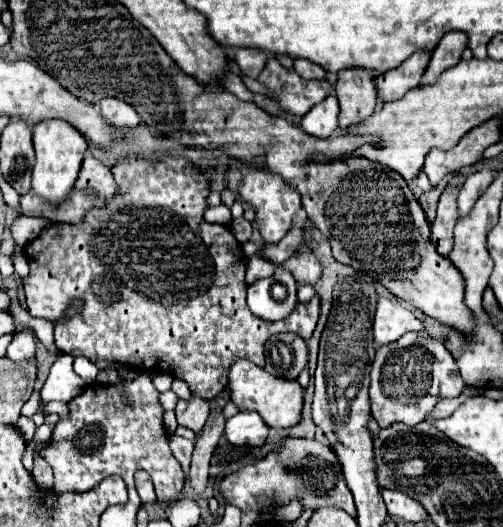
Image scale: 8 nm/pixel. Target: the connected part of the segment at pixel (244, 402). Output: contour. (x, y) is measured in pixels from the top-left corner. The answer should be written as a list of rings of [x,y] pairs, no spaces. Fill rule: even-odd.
[[[236,360],[236,364],[232,364],[228,372],[228,388],[230,388],[230,400],[236,404],[238,410],[258,412],[264,418],[264,424],[268,424],[270,428],[290,428],[300,422],[304,390],[298,382],[276,378],[248,360]]]

